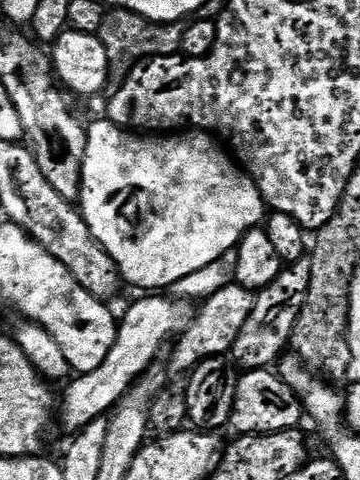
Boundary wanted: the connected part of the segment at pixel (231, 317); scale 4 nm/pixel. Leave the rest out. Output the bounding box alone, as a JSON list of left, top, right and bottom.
[169,284,255,376]

